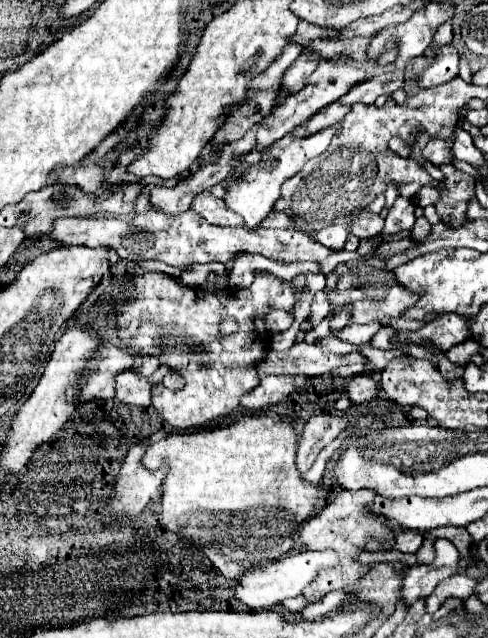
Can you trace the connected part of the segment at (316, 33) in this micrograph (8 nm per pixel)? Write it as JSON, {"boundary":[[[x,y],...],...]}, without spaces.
{"boundary":[[[300,22],[298,24],[298,32],[294,32],[294,36],[290,38],[290,42],[298,42],[302,46],[306,46],[308,42],[316,40],[316,38],[332,38],[336,36],[338,32],[336,30],[326,30],[326,28],[320,28],[320,26],[314,26],[310,22]]]}

